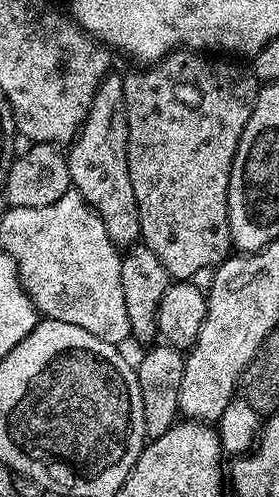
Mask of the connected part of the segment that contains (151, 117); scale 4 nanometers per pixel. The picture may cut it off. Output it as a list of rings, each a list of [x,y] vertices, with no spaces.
[[[179,49],[142,70],[146,72],[134,71],[124,78],[128,125],[126,160],[140,213],[140,239],[160,257],[160,265],[164,265],[174,281],[190,281],[201,268],[217,268],[232,251],[228,221],[230,166],[244,125],[248,125],[248,117],[252,117],[260,84],[253,70],[246,68],[245,71],[222,59],[225,58],[207,57],[194,49]]]

